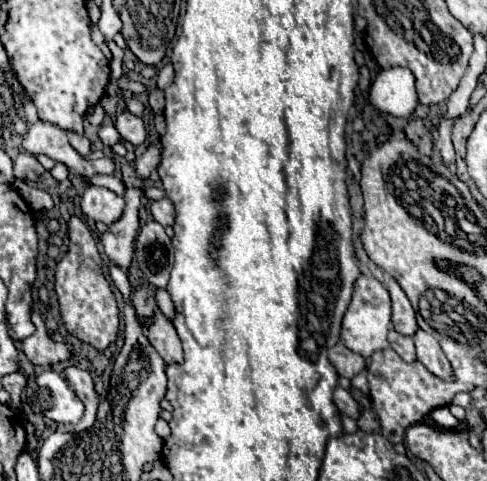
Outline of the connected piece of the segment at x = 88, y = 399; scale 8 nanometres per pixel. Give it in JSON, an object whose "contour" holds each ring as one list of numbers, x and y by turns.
{"contour":[[69,366,65,368,65,376,67,376,67,382,69,386,73,388,73,392,79,396,79,400,85,404,85,414,83,418,75,424,75,432,79,430,87,430,93,426,95,422,95,414,97,414,97,406,99,406,99,396,95,392,95,384,93,384,93,378,87,370,81,370,81,368,75,368,75,366]]}

